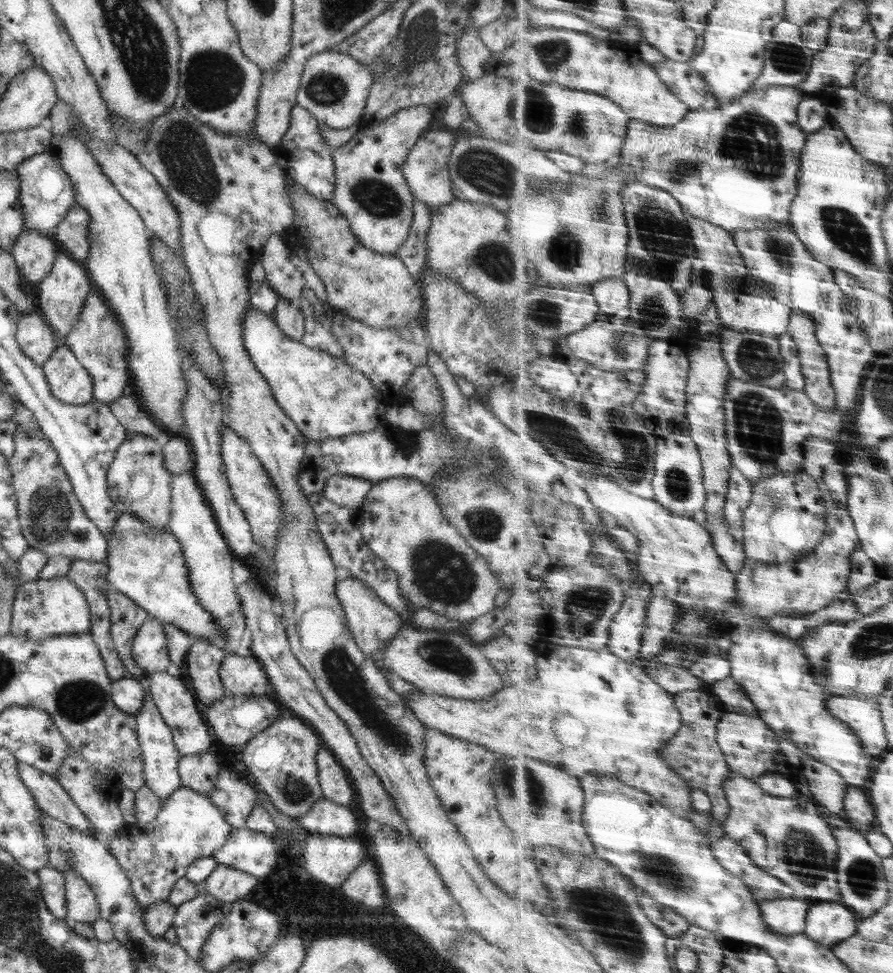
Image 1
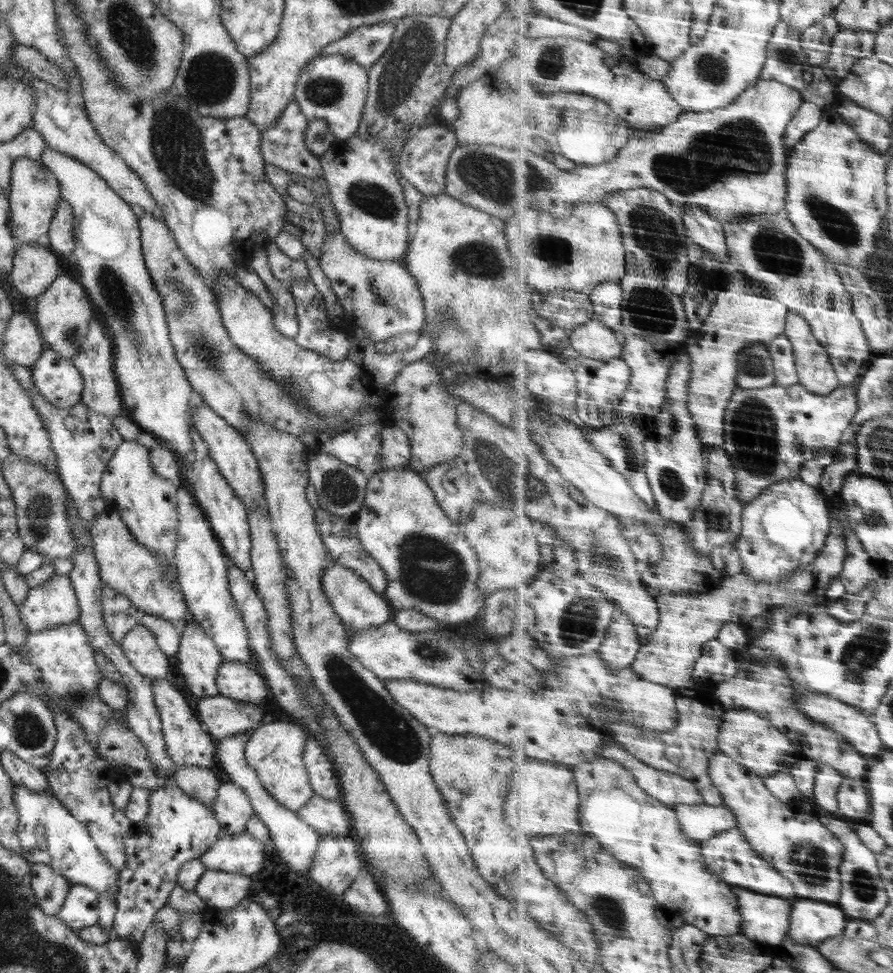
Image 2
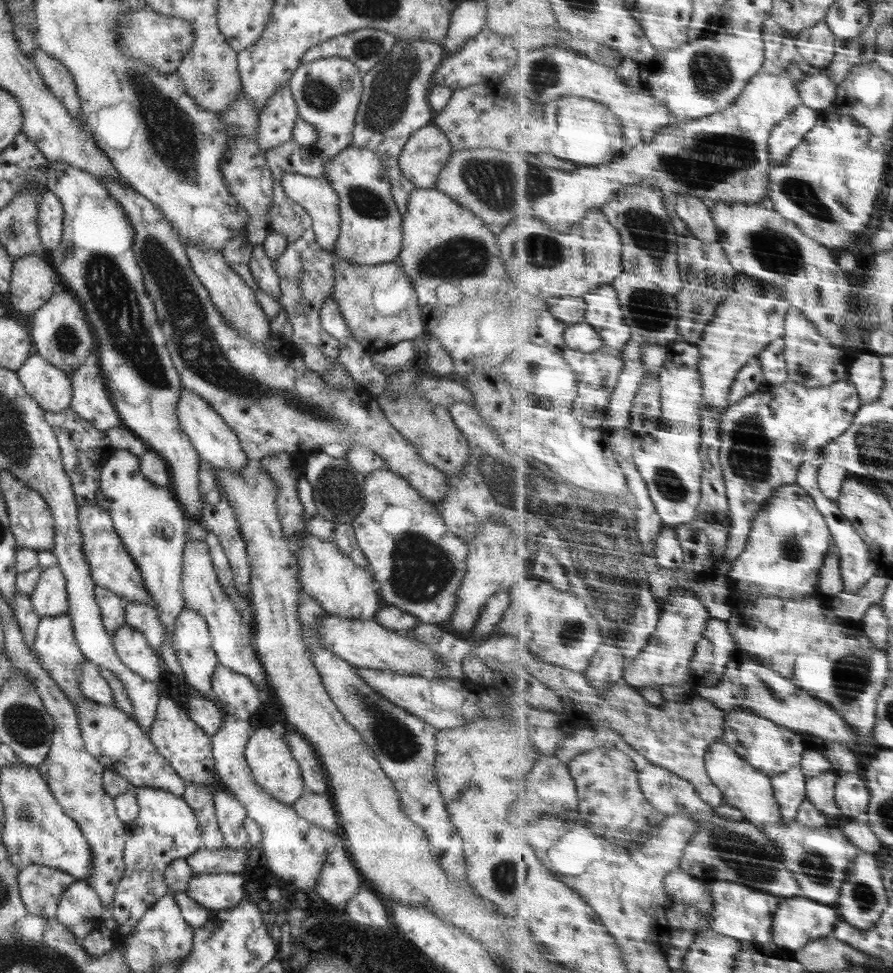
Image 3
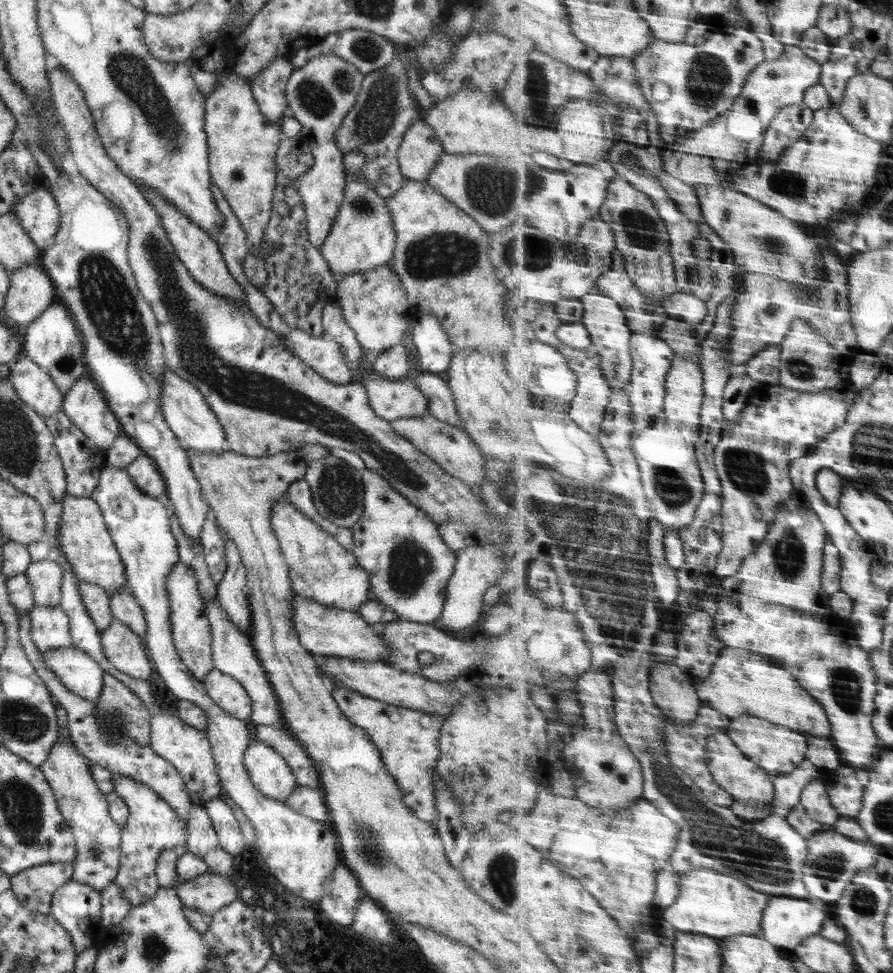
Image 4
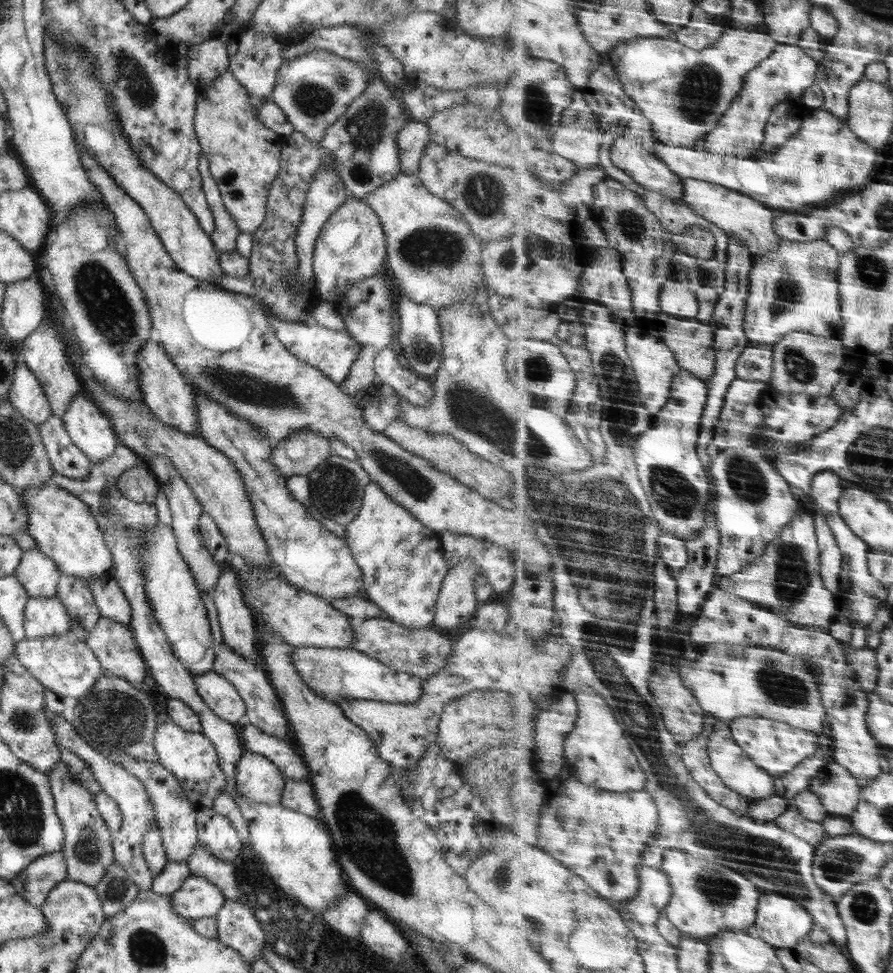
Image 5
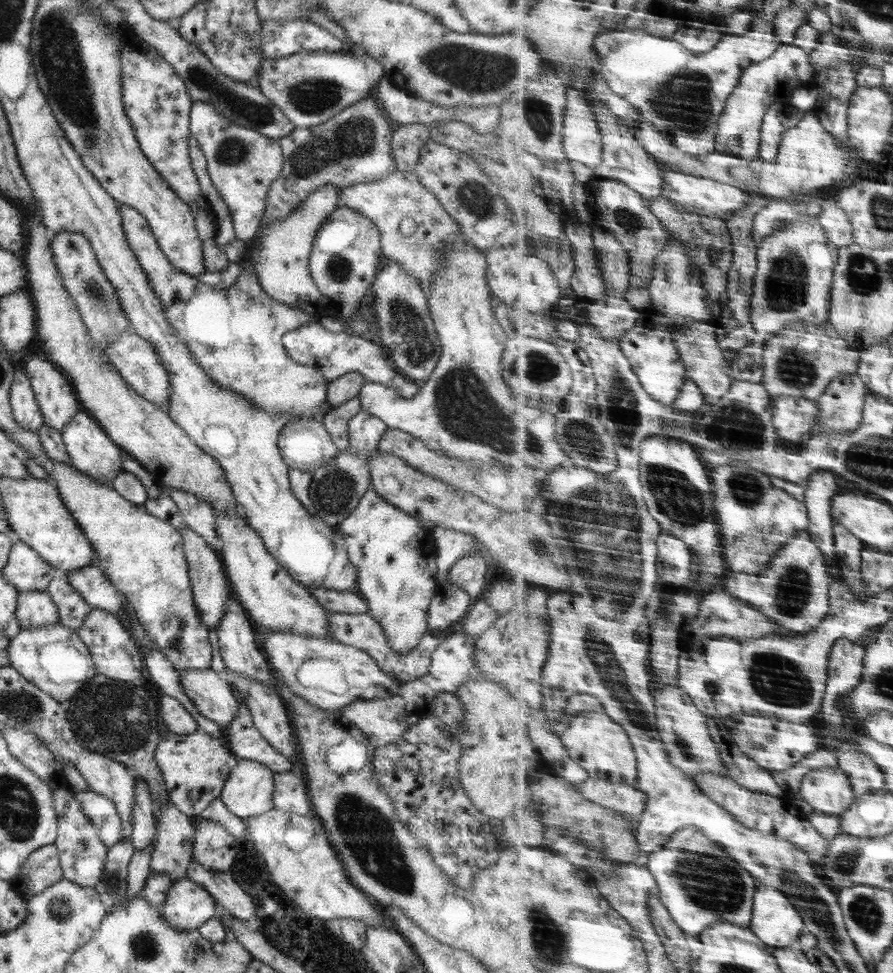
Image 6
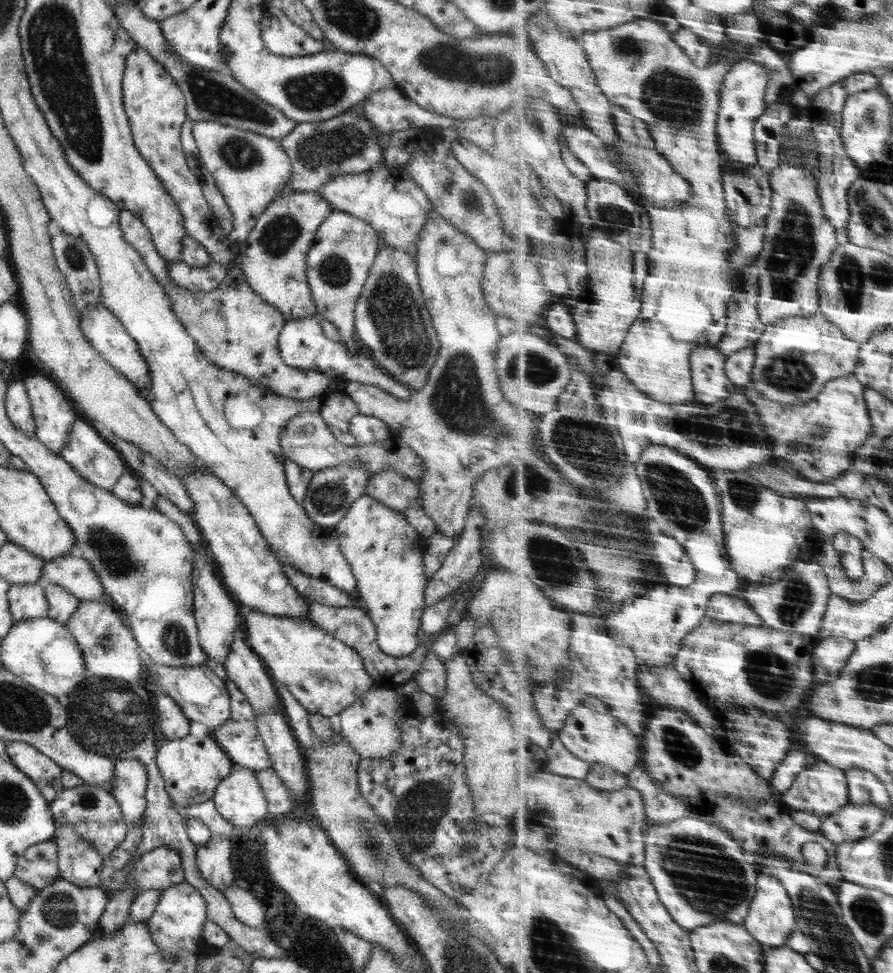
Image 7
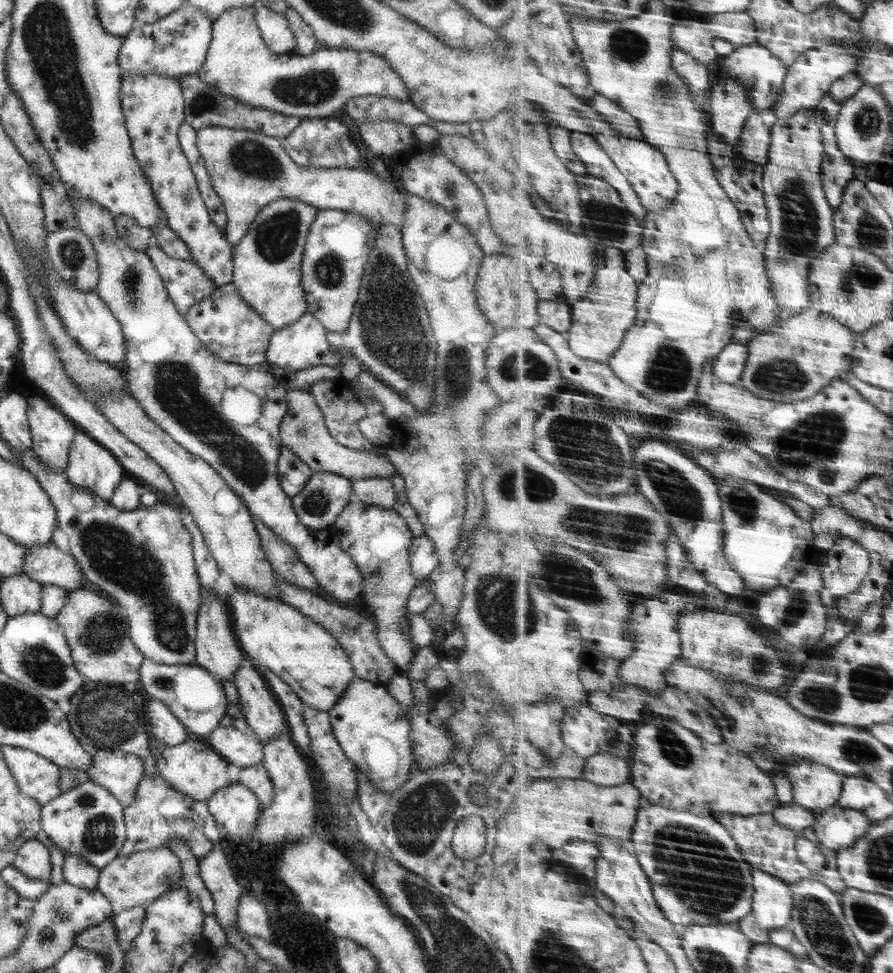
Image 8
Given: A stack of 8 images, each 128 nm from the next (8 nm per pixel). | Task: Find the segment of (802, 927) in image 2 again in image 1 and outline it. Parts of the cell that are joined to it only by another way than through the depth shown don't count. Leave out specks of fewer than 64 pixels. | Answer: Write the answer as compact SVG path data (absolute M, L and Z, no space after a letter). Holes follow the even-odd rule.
M821 902L811 908L804 933L819 944L832 947L855 935L859 923L847 906Z

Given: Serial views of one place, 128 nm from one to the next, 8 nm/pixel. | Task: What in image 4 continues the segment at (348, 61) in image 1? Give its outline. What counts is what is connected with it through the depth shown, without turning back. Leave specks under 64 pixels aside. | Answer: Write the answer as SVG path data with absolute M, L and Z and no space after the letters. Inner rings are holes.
M319 55L309 59L300 67L292 67L284 88L287 110L301 127L301 135L313 157L313 165L301 177L294 178L293 186L297 189L301 204L306 214L306 233L308 241L318 249L328 235L329 227L337 214L346 174L341 162L342 152L335 146L334 132L341 124L341 119L353 106L360 91L362 75L351 63L335 55Z

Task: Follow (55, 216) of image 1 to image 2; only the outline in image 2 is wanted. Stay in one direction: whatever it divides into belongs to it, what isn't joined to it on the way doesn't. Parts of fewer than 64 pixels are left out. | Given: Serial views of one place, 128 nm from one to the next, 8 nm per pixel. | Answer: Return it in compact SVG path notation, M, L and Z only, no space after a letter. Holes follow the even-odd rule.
M19 157L13 162L10 169L10 188L7 195L9 232L18 245L37 242L39 236L46 234L48 222L52 219L53 209L57 201L61 199L57 180L49 171L39 172L39 168L45 168L41 162L35 163L29 158Z

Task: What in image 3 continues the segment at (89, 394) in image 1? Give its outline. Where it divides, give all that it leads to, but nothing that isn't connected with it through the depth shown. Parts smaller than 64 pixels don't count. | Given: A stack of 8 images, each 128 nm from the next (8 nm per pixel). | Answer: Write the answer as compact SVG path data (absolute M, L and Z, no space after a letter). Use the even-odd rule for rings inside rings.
M30 354L15 371L25 393L43 411L59 413L68 410L73 387L63 370L47 363L37 354Z

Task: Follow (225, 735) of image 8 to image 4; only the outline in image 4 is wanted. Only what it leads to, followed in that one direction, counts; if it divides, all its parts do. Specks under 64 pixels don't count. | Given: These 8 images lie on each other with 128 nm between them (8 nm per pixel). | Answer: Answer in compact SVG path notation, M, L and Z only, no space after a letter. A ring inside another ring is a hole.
M255 725L253 736L281 756L295 776L297 785L319 789L320 782L312 760L293 736L288 735L282 728L272 725Z

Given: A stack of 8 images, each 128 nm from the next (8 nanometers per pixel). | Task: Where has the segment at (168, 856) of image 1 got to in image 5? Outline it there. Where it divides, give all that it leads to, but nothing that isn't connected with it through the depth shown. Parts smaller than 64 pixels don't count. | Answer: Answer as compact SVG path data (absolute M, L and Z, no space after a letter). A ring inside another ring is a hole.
M49 714L48 723L52 728L57 746L76 754L86 766L89 767L93 778L99 783L100 791L109 796L117 805L121 813L121 824L119 830L111 837L111 849L113 850L113 861L121 870L127 874L130 882L139 892L149 891L152 876L147 869L147 863L141 857L141 844L144 834L149 827L156 827L153 816L153 802L148 799L147 793L140 782L131 776L124 768L113 759L92 749L74 730L73 727L63 719Z

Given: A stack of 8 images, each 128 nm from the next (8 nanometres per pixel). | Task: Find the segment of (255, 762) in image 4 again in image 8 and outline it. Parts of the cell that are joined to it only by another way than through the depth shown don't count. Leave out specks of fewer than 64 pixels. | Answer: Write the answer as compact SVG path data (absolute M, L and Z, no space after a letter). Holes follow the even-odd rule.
M236 782L213 792L206 800L206 807L219 828L229 834L245 834L256 824L262 808L256 795Z

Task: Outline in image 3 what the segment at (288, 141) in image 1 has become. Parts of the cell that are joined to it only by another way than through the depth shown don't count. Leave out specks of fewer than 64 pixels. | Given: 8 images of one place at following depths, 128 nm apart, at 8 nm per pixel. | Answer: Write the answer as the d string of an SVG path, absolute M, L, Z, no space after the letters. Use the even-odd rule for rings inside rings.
M283 83L260 108L257 117L257 146L267 152L292 139L293 121L298 117L287 84Z

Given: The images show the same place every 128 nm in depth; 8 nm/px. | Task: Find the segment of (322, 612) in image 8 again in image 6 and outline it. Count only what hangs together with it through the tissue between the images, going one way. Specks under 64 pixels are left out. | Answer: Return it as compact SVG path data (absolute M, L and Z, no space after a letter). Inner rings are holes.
M330 613L327 617L327 622L329 634L336 639L336 642L365 652L375 661L381 672L393 677L395 680L399 680L401 683L415 680L428 671L430 654L436 650L437 644L441 642L439 637L437 638L432 632L426 631L419 639L416 647L405 654L399 654L389 649L381 625L376 620L373 620L373 616L369 616L367 613Z

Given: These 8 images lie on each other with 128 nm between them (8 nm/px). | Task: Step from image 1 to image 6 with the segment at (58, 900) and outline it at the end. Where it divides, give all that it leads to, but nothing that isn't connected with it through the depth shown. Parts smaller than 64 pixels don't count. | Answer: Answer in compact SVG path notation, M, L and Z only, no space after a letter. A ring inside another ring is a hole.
M53 844L39 846L21 864L19 874L11 881L11 888L25 900L41 894L45 888L62 880L59 860Z

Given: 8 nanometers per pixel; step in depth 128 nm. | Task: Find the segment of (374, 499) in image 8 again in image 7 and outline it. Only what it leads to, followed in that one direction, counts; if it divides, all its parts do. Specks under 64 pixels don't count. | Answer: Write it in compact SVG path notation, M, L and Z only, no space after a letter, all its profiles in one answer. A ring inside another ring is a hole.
M384 470L371 474L368 480L363 493L389 509L402 513L421 506L418 496L420 488L416 479L392 470Z

